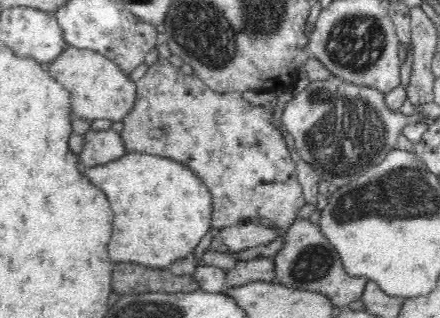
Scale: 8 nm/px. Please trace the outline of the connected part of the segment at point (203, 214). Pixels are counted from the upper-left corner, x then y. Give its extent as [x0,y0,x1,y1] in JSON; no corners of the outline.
[80,152,211,269]

